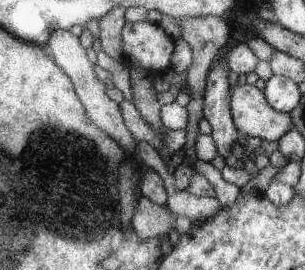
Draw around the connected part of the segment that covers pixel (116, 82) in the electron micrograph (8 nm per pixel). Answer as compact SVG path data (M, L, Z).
M98 19L88 21L88 23L86 23L86 28L88 28L88 30L90 30L90 32L94 35L94 45L92 45L91 48L93 48L97 54L96 65L108 70L111 75L112 85L122 91L125 100L131 101L133 99L133 95L129 67L120 61L116 61L116 59L112 59L112 57L103 52L100 43Z

